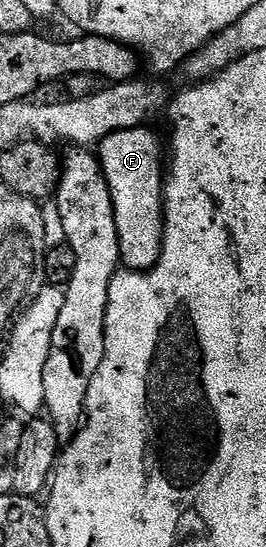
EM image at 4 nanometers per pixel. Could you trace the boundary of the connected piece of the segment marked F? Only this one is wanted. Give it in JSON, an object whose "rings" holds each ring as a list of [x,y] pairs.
{"rings":[[[139,126],[120,130],[119,132],[109,132],[101,144],[97,145],[96,155],[101,163],[102,172],[106,175],[110,197],[114,203],[114,217],[116,218],[116,234],[118,235],[118,259],[131,272],[145,272],[153,268],[154,263],[158,260],[158,254],[162,249],[162,190],[164,187],[164,144],[158,141],[158,136],[154,132],[149,132],[149,127]]]}

